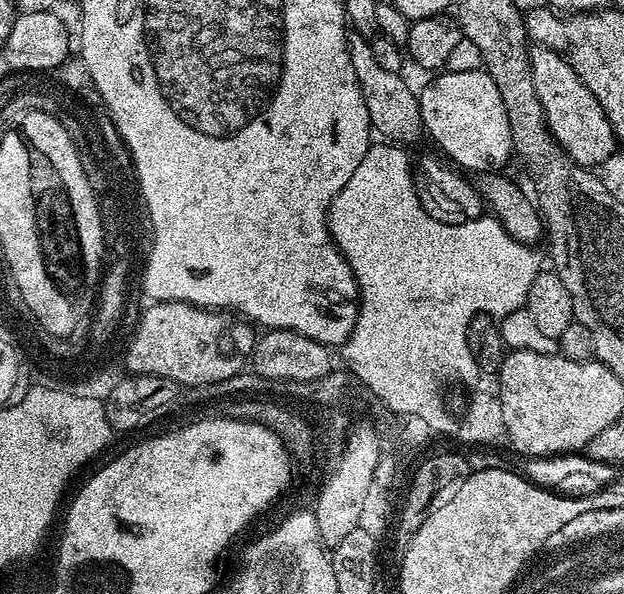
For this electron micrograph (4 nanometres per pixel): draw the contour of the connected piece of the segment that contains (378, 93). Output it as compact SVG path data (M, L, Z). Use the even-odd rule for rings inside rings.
M354 33L347 36L347 52L353 65L353 73L357 73L357 81L361 85L361 93L365 97L365 109L369 109L369 121L376 136L396 145L415 143L421 136L423 118L419 112L419 97L416 88L411 88L403 80L400 73L388 73L377 62L370 42L364 36Z

